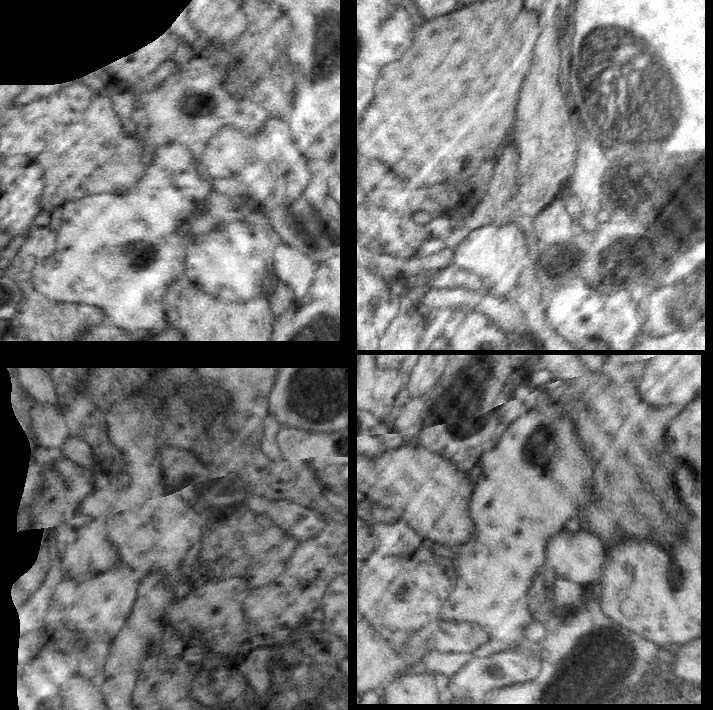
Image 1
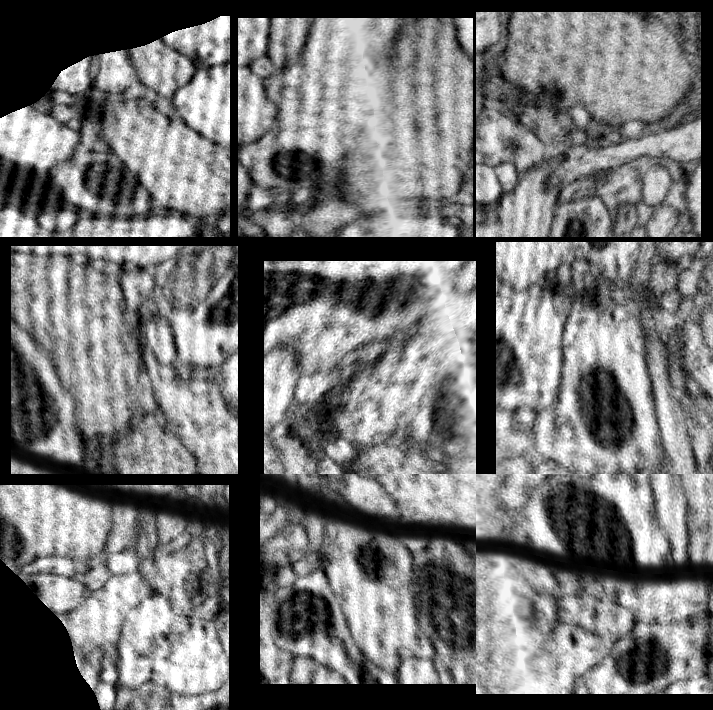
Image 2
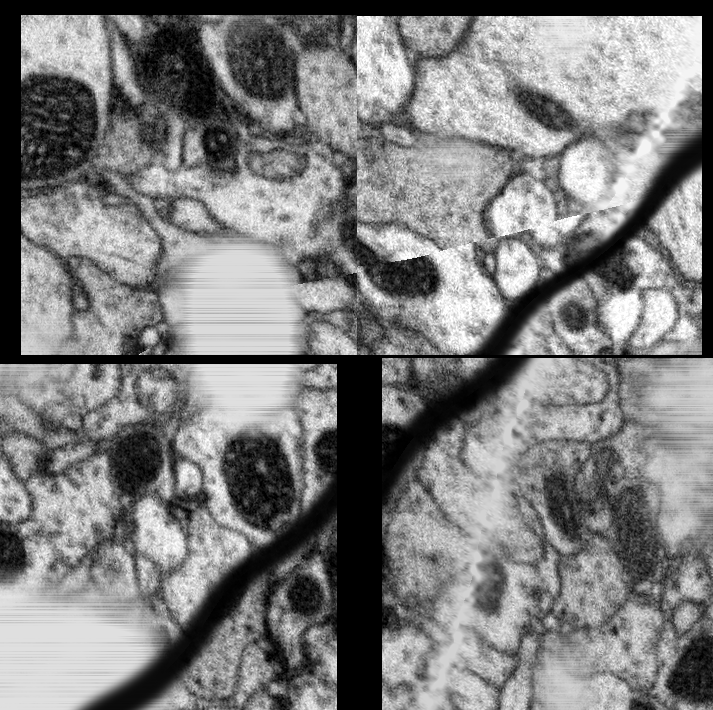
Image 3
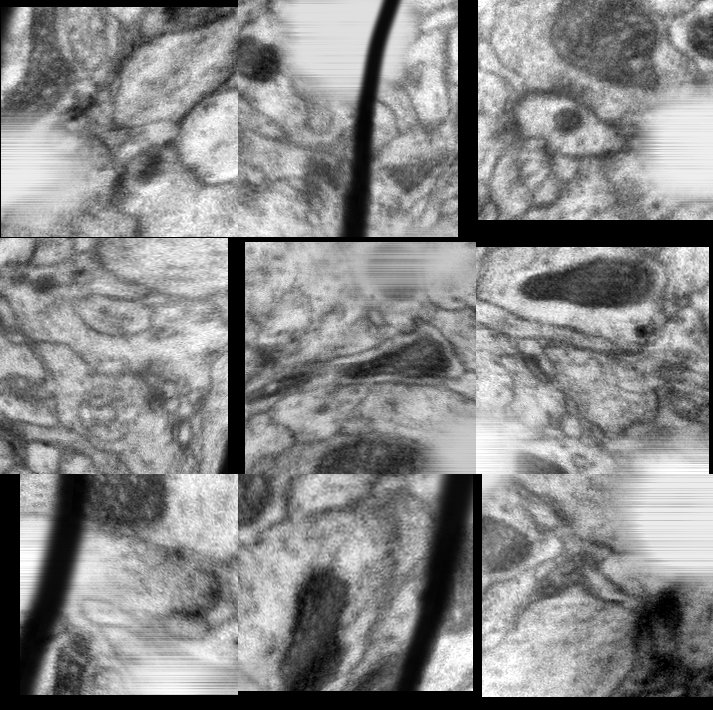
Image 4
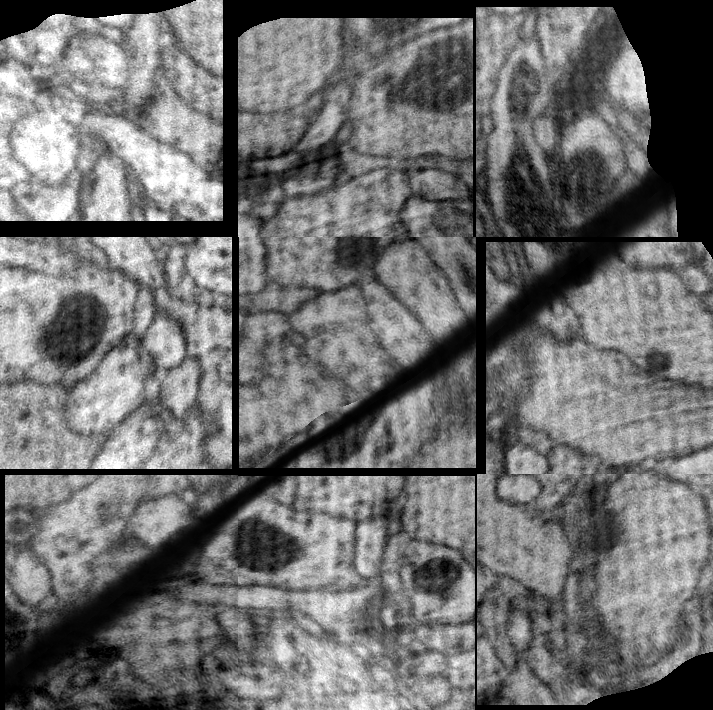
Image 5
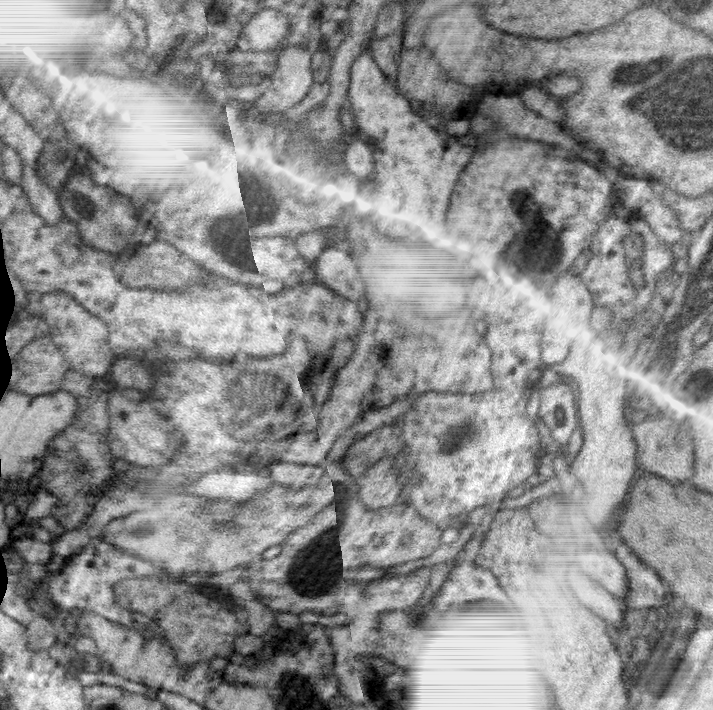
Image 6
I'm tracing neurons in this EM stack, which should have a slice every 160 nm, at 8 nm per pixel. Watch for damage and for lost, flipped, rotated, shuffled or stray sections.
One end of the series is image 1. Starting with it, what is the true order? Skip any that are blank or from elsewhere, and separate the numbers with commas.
1, 3, 4, 2, 5, 6

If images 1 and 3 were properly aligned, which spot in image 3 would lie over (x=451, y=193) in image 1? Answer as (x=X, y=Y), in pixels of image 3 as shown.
(x=110, y=317)

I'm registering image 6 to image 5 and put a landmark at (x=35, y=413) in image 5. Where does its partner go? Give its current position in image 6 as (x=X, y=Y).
(x=212, y=298)

